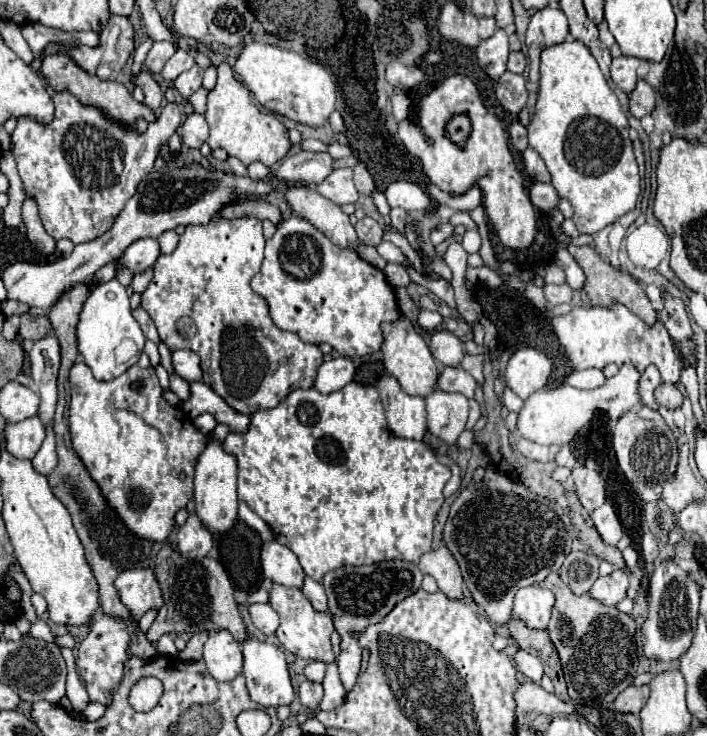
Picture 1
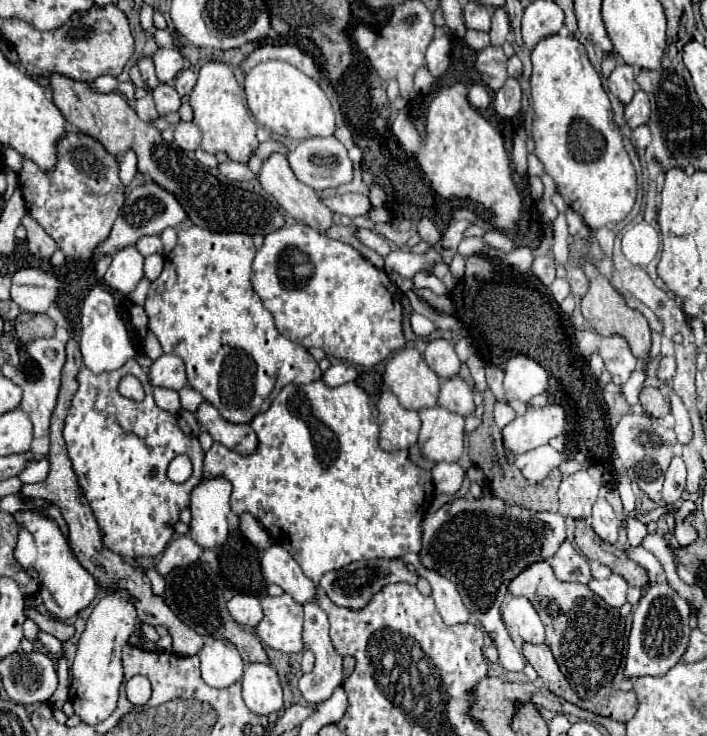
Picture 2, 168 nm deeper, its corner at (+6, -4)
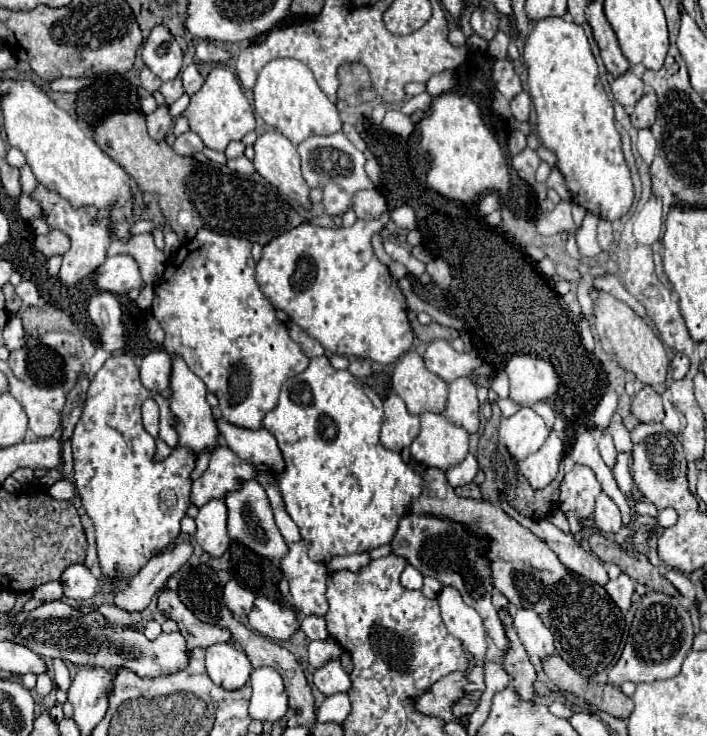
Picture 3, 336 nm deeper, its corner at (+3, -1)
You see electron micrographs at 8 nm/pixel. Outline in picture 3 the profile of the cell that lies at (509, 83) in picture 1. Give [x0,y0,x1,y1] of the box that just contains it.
[511,92,531,122]

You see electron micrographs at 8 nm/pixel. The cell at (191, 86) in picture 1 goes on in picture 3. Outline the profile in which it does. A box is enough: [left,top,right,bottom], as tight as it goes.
[181,64,203,96]

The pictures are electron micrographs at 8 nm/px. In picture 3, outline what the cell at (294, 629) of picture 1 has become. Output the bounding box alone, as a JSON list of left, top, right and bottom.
[247,596,299,640]

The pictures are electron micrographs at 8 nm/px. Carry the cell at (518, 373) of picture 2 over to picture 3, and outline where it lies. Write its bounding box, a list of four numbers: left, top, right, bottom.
[505,356,559,406]

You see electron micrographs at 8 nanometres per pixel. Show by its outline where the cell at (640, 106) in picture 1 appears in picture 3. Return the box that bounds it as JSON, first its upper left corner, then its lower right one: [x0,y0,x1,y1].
[631,94,657,130]

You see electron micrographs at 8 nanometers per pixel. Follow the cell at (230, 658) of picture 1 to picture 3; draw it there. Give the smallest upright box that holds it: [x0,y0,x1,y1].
[207,644,253,690]

